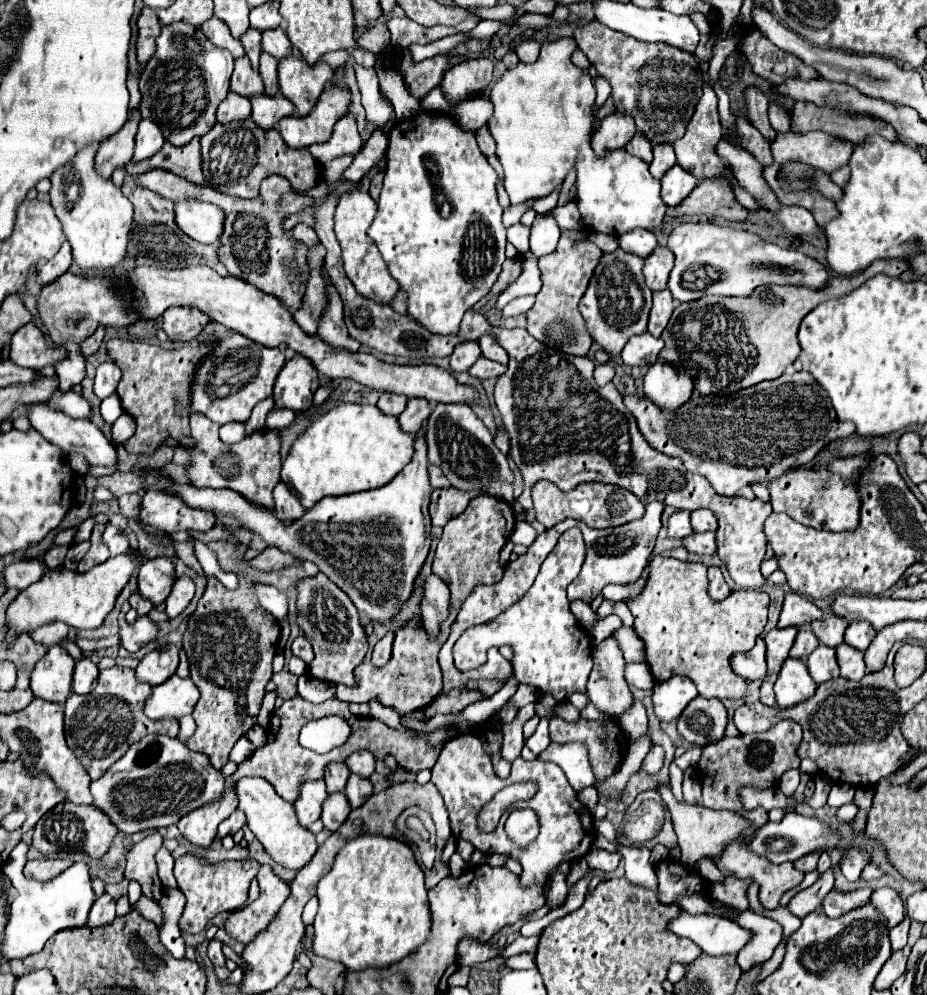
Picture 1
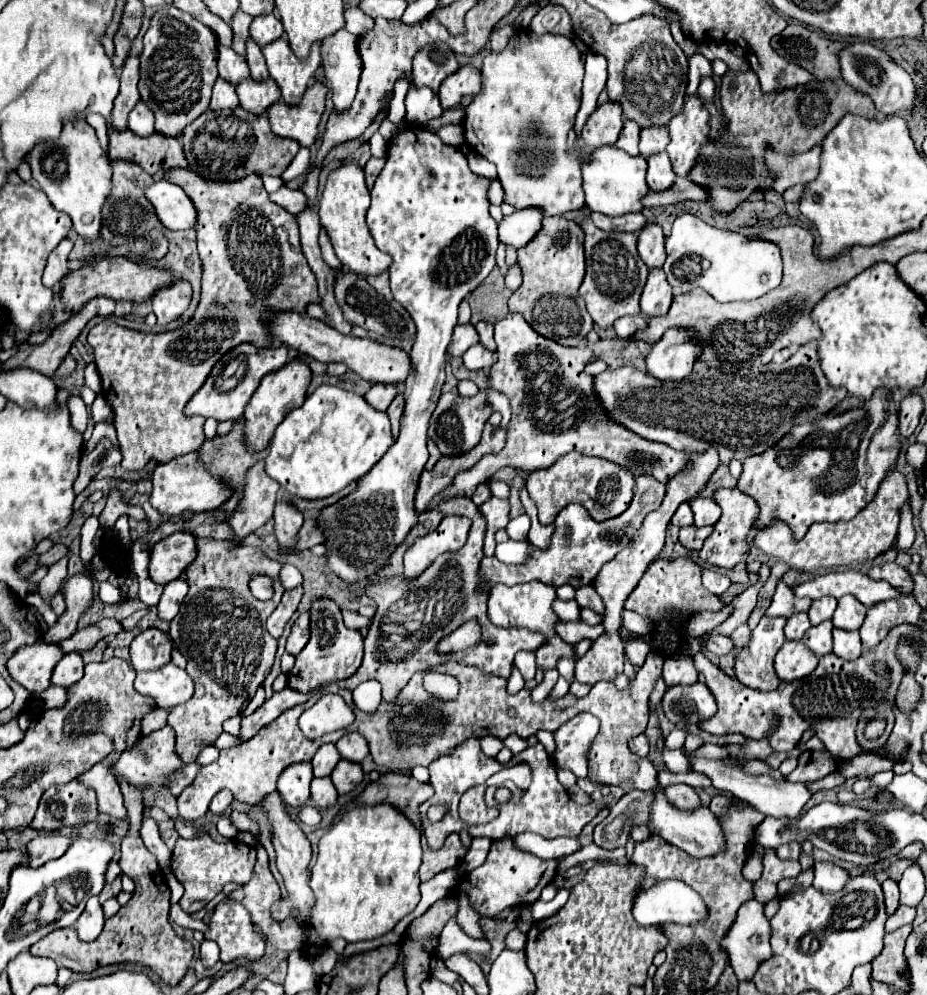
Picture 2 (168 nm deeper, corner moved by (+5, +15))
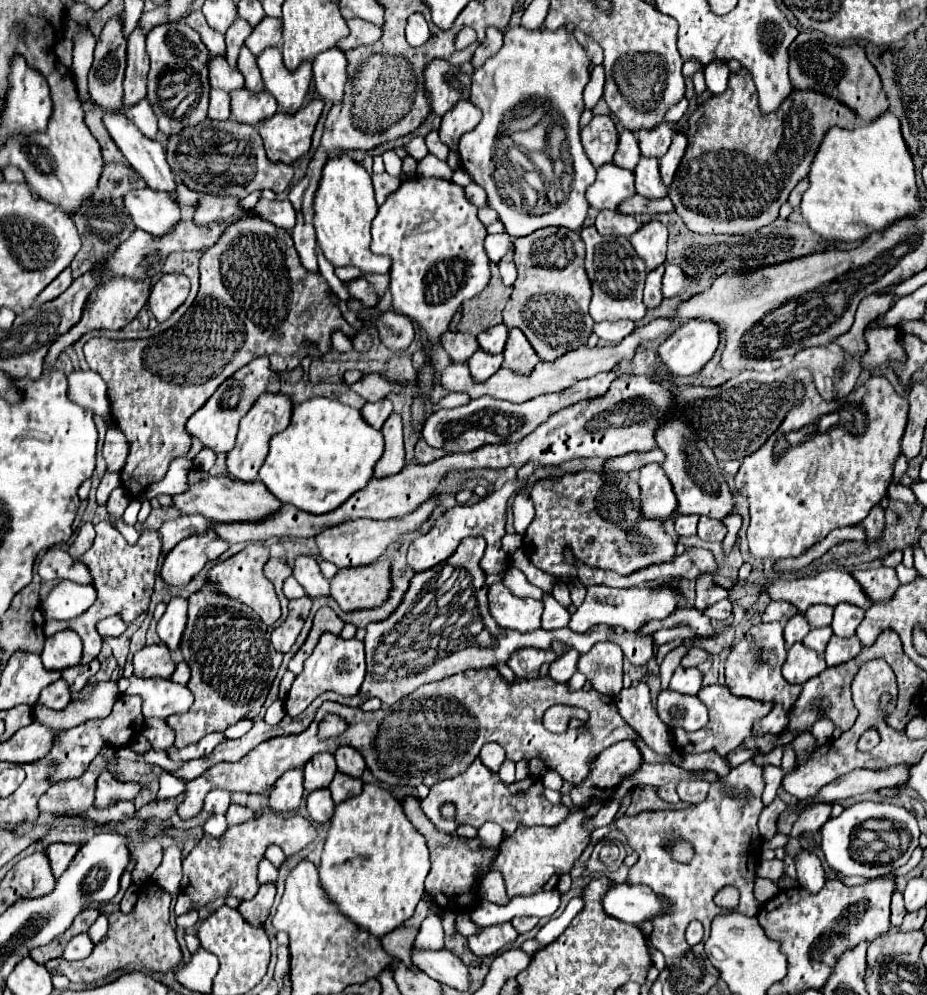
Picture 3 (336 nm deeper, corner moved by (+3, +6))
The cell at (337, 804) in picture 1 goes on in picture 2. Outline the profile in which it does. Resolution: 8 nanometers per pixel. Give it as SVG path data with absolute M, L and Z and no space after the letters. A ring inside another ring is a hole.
M330 777L314 779L312 785L310 785L310 799L322 809L332 807L336 803L336 799L338 799L338 793L336 793L336 789L332 785L332 779Z

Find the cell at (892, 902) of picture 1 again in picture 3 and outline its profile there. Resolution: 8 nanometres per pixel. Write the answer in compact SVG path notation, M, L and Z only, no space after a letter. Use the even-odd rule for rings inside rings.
M894 892L894 896L892 896L892 918L890 918L892 926L900 926L904 916L906 916L906 908L904 908L902 894L900 892Z

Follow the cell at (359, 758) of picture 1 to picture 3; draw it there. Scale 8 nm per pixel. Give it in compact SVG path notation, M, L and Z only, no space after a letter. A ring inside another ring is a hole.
M342 746L336 750L336 764L338 764L338 770L342 774L348 774L352 778L360 778L364 768L366 768L366 762L362 758L362 754L358 754L358 750L354 750L352 746Z

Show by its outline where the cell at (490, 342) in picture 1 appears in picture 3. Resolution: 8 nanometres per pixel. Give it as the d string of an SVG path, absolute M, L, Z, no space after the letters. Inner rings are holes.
M504 324L492 326L492 328L488 328L488 330L478 334L480 348L486 350L488 354L500 354L504 350L506 338L508 338L508 328Z

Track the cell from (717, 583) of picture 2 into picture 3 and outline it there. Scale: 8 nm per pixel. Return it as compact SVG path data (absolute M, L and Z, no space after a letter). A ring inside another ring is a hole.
M724 598L724 600L708 606L708 608L704 610L704 614L706 614L708 618L714 618L714 620L726 620L726 618L732 614L732 602L730 602L730 598Z

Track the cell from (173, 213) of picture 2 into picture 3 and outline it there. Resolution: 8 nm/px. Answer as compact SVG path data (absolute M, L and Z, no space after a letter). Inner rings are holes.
M132 190L124 196L124 204L134 224L152 236L170 234L180 222L180 206L166 192Z

